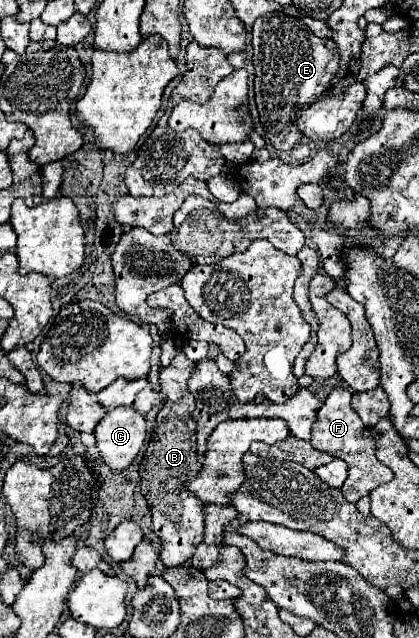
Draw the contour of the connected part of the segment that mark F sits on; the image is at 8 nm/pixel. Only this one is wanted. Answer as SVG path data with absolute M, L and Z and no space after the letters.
M336 387L326 397L324 405L318 409L318 421L312 427L310 443L316 449L324 449L324 451L332 453L334 457L340 457L342 461L348 463L348 479L342 485L342 495L346 497L346 501L358 503L360 497L370 495L370 491L376 489L378 485L392 481L392 471L376 459L374 437L372 437L370 429L362 423L362 419L350 407L350 399L352 399L352 393L346 387Z

